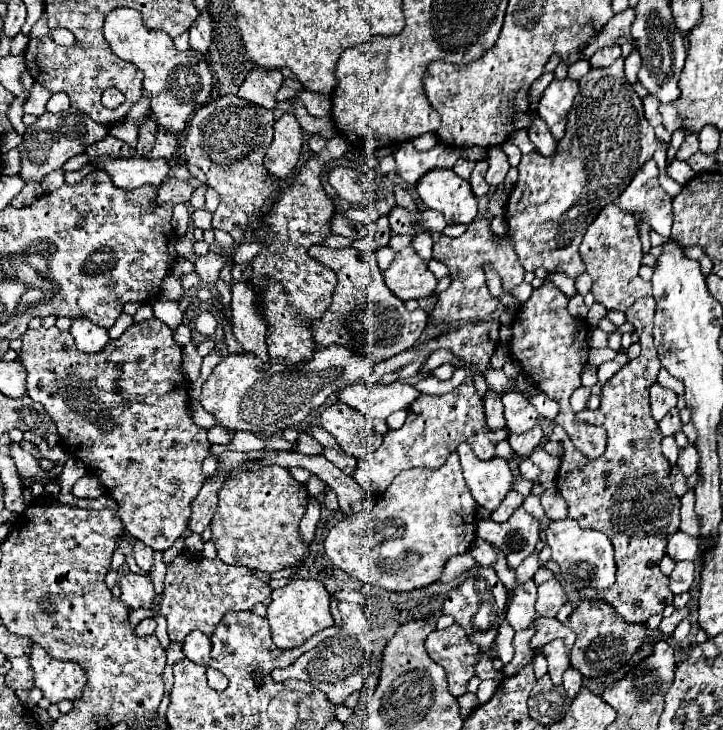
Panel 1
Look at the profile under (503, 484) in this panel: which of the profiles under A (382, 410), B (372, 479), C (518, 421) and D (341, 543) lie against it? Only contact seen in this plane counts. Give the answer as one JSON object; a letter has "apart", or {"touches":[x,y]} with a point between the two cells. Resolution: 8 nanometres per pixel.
{"A":"apart","B":{"touches":[473,451]},"C":"apart","D":{"touches":[465,480]}}

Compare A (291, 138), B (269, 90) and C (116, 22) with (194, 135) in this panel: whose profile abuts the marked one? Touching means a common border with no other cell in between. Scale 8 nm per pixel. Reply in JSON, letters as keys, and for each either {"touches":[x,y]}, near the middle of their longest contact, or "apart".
{"A":{"touches":[267,149]},"B":{"touches":[256,104]},"C":{"touches":[195,113]}}

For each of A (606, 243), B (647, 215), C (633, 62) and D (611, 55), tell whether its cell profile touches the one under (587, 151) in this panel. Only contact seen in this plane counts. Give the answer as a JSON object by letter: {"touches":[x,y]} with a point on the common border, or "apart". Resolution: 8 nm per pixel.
{"A":{"touches":[585,233]},"B":{"touches":[632,178]},"C":{"touches":[625,75]},"D":{"touches":[605,66]}}

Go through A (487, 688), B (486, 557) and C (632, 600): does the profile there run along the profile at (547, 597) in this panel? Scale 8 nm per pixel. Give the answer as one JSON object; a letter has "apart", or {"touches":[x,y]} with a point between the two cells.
{"A":"apart","B":"apart","C":"apart"}

